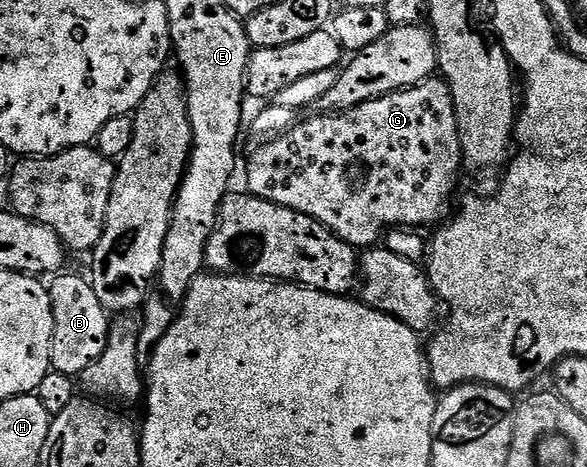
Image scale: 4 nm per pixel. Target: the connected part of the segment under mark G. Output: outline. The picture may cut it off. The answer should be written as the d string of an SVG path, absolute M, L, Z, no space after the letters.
M432 77L412 87L402 87L400 91L389 93L385 97L377 97L373 101L365 101L353 109L342 113L318 113L312 119L300 118L289 130L276 135L270 141L263 141L259 148L251 155L247 163L247 187L250 194L261 197L265 201L273 201L277 205L285 205L294 211L305 213L330 231L340 235L346 243L356 249L370 249L387 235L389 229L423 229L434 228L448 218L447 206L451 203L451 194L459 183L459 166L464 166L463 146L459 143L459 126L455 116L455 106L449 85L442 77Z

